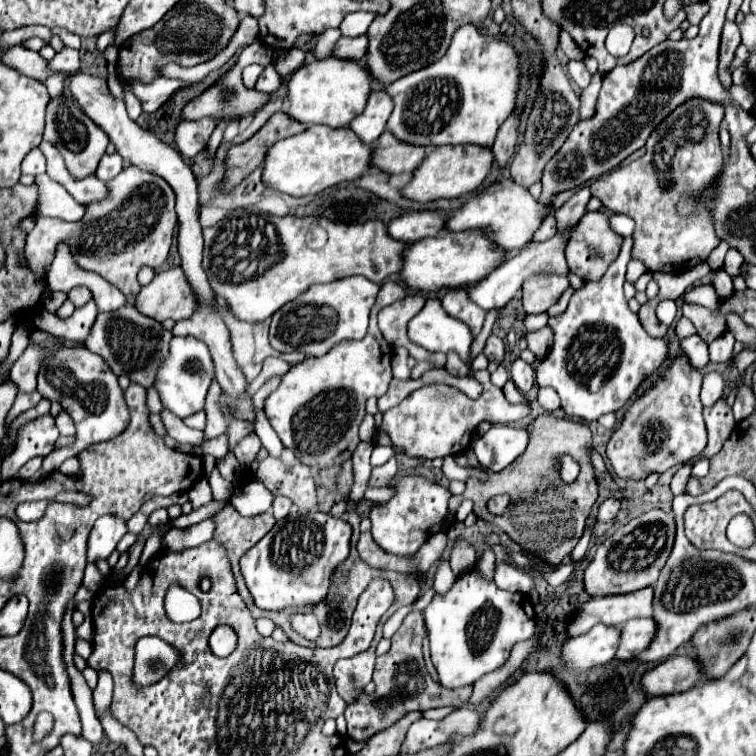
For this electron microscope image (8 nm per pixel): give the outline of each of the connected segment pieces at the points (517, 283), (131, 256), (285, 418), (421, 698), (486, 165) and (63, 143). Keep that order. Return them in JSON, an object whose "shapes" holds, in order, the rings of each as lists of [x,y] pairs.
{"shapes":[[[[563,230],[563,232],[555,232],[553,238],[545,240],[545,242],[529,242],[519,254],[515,254],[513,258],[509,258],[505,264],[501,264],[501,268],[497,268],[491,276],[487,276],[481,284],[475,284],[469,288],[471,300],[481,306],[483,310],[491,310],[491,308],[503,308],[523,286],[525,280],[529,280],[531,276],[569,276],[571,270],[567,266],[565,260],[565,246],[569,242],[571,230]]],[[[137,166],[125,168],[107,186],[109,200],[87,204],[87,212],[79,222],[65,222],[61,218],[37,218],[35,228],[29,232],[25,244],[25,258],[37,278],[47,274],[55,246],[59,242],[71,244],[75,262],[81,268],[97,272],[123,294],[137,294],[141,290],[137,272],[143,266],[159,268],[167,260],[173,234],[179,224],[175,214],[173,188],[161,176],[143,172]]],[[[395,280],[383,282],[377,302],[371,308],[371,322],[369,322],[367,336],[361,340],[341,340],[325,356],[305,358],[299,364],[291,366],[289,372],[281,378],[279,388],[265,400],[265,414],[267,414],[269,424],[281,438],[283,446],[291,448],[295,452],[295,456],[299,458],[299,462],[303,462],[305,466],[309,466],[313,470],[329,470],[333,466],[341,466],[343,462],[347,462],[351,458],[357,444],[361,442],[359,440],[359,424],[365,418],[365,402],[371,396],[375,396],[375,398],[383,396],[393,380],[393,376],[391,376],[393,348],[377,328],[377,312],[405,296],[407,296],[407,290],[401,282],[395,282]]],[[[411,610],[401,628],[391,638],[391,648],[387,654],[377,658],[373,682],[377,684],[377,690],[367,696],[363,694],[357,700],[357,708],[345,710],[347,720],[347,734],[355,742],[367,742],[377,732],[393,726],[397,720],[401,720],[407,712],[413,710],[427,710],[427,708],[439,708],[439,706],[451,706],[451,704],[465,704],[471,696],[471,686],[459,688],[459,690],[447,690],[441,684],[435,684],[423,664],[421,644],[427,636],[425,622],[419,610]]],[[[463,144],[463,146],[441,146],[435,150],[431,148],[421,166],[415,170],[413,180],[403,188],[403,196],[415,202],[429,202],[437,198],[459,198],[471,194],[487,178],[487,174],[493,168],[493,162],[495,158],[489,146]]],[[[59,96],[57,100],[51,100],[47,106],[47,126],[43,132],[45,140],[51,140],[55,144],[55,148],[59,150],[59,154],[65,158],[65,166],[69,170],[69,174],[75,180],[83,180],[91,174],[95,174],[101,156],[107,150],[109,138],[105,136],[105,132],[101,132],[101,128],[97,128],[97,124],[93,124],[93,120],[89,120],[81,108],[77,108],[73,102],[69,102],[65,96]]]]}

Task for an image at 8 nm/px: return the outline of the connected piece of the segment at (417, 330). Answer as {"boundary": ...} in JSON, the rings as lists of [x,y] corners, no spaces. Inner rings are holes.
{"boundary":[[[437,296],[427,298],[423,310],[409,322],[409,340],[429,352],[457,352],[471,366],[471,346],[475,342],[469,326],[453,320],[441,306]]]}

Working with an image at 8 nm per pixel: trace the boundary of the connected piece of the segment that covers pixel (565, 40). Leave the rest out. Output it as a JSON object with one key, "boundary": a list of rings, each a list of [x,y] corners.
{"boundary":[[[561,30],[561,34],[559,34],[559,46],[561,46],[561,50],[565,52],[565,56],[569,58],[569,60],[583,60],[583,52],[581,52],[581,48],[577,48],[577,44],[573,42],[573,38],[567,34],[567,32],[563,32]]]}

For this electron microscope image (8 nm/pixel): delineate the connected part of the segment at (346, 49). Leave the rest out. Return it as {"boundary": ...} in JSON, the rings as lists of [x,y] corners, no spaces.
{"boundary":[[[365,34],[355,36],[355,38],[341,36],[339,42],[337,42],[337,46],[335,46],[335,50],[333,50],[333,56],[351,58],[351,60],[365,60],[367,48],[369,48],[369,42],[367,42]]]}

